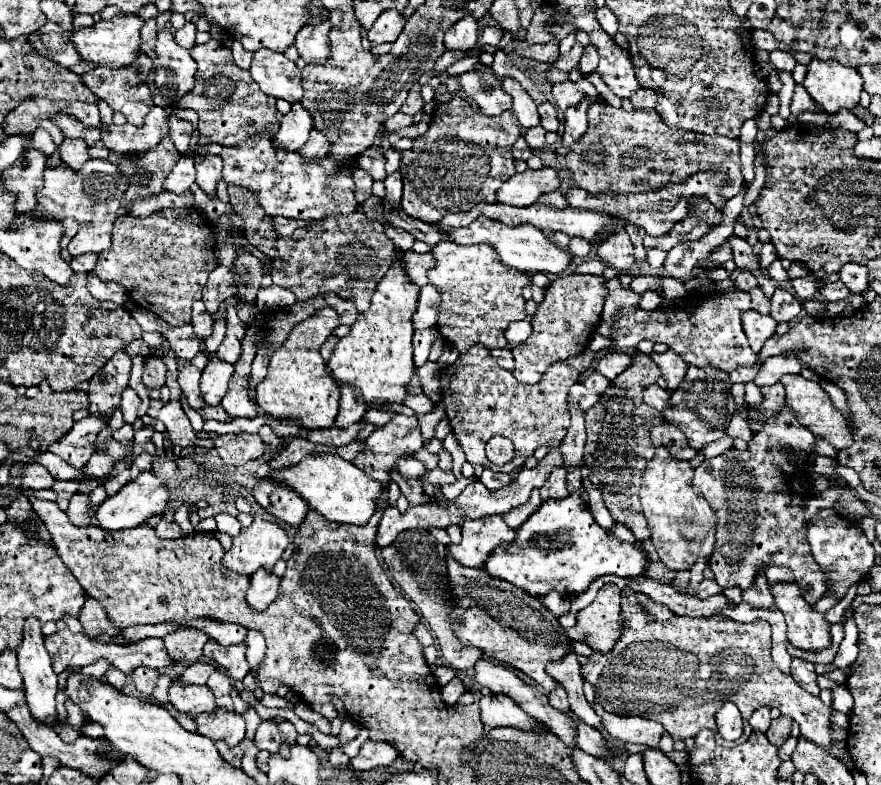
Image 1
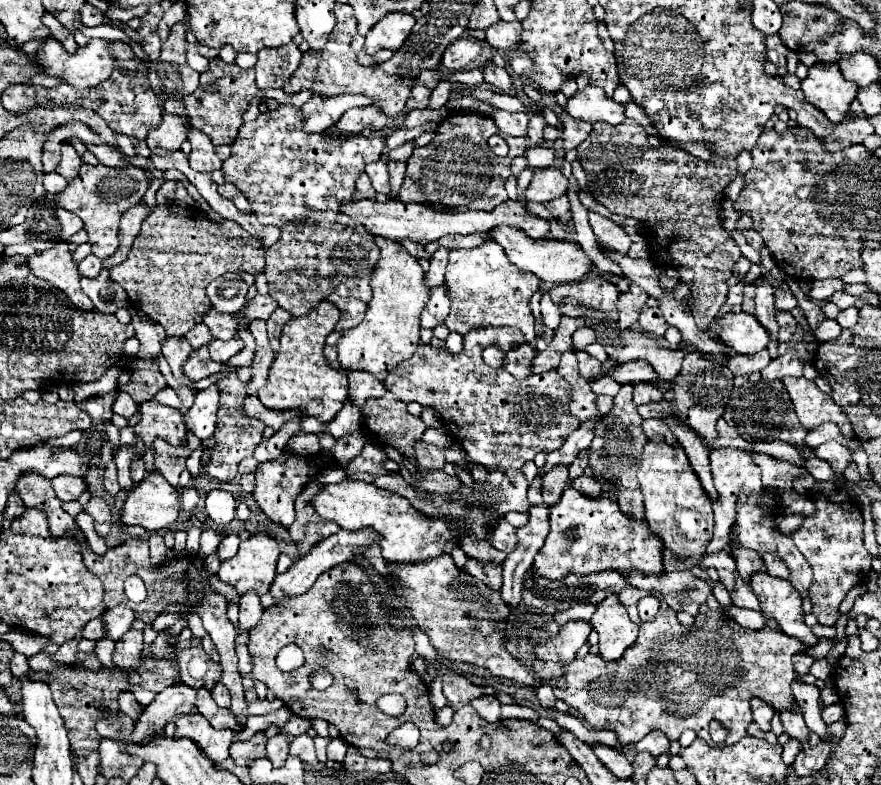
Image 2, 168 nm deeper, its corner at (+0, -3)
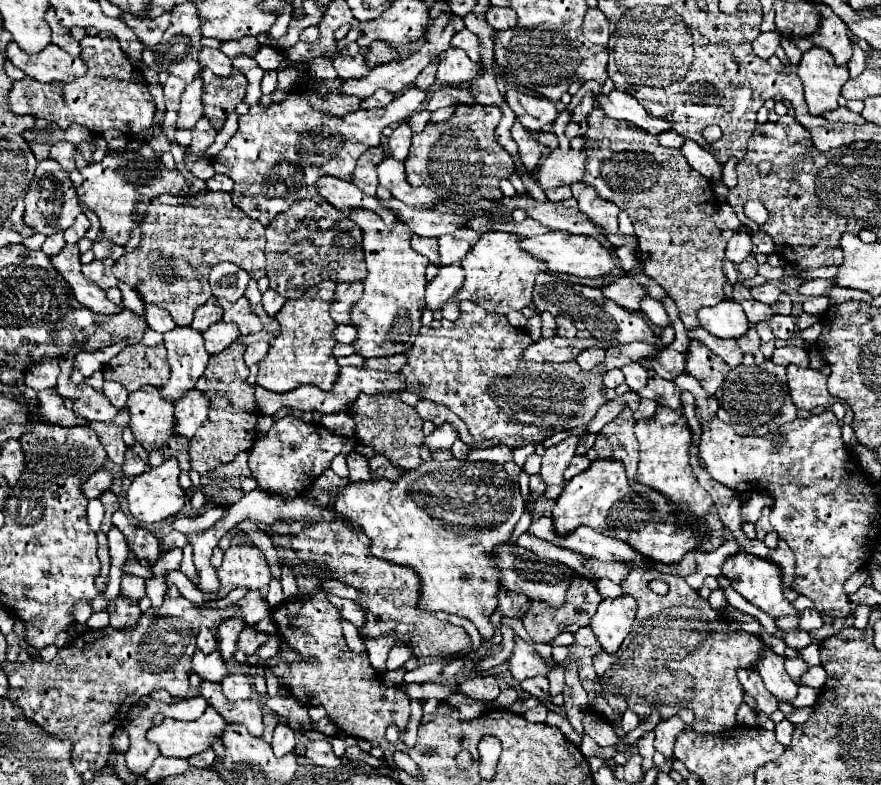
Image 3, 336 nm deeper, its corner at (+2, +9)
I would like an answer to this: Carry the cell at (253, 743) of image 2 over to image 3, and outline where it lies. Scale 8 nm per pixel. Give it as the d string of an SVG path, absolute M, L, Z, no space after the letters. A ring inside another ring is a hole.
M265 712L265 714L263 714L263 724L265 724L263 740L270 743L271 736L273 736L273 728L275 728L275 724L277 724L277 718L275 718L275 714L273 714L273 712Z

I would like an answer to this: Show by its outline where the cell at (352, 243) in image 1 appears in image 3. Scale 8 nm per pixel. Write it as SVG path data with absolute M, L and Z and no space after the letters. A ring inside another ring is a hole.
M313 198L303 210L287 210L267 226L267 278L269 286L287 300L303 296L307 288L321 280L363 282L367 278L363 262L363 232L325 200Z

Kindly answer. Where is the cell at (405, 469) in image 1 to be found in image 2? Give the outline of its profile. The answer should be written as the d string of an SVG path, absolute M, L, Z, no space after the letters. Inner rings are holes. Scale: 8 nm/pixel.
M425 442L415 444L415 458L419 462L419 470L443 470L447 462L443 448Z

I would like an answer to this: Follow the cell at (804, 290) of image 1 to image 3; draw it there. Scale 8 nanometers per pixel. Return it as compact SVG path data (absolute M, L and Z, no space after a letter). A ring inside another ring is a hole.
M765 282L765 284L761 284L761 286L753 286L751 290L753 290L753 292L751 292L753 298L759 300L759 302L763 302L763 304L775 304L777 298L779 298L779 294L783 294L783 290L777 288L777 286L771 284L771 282Z

